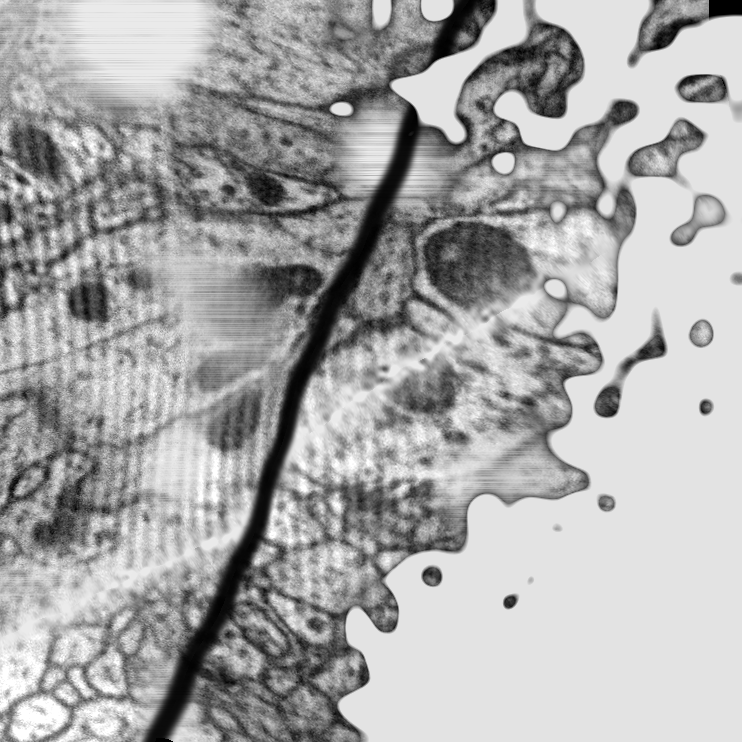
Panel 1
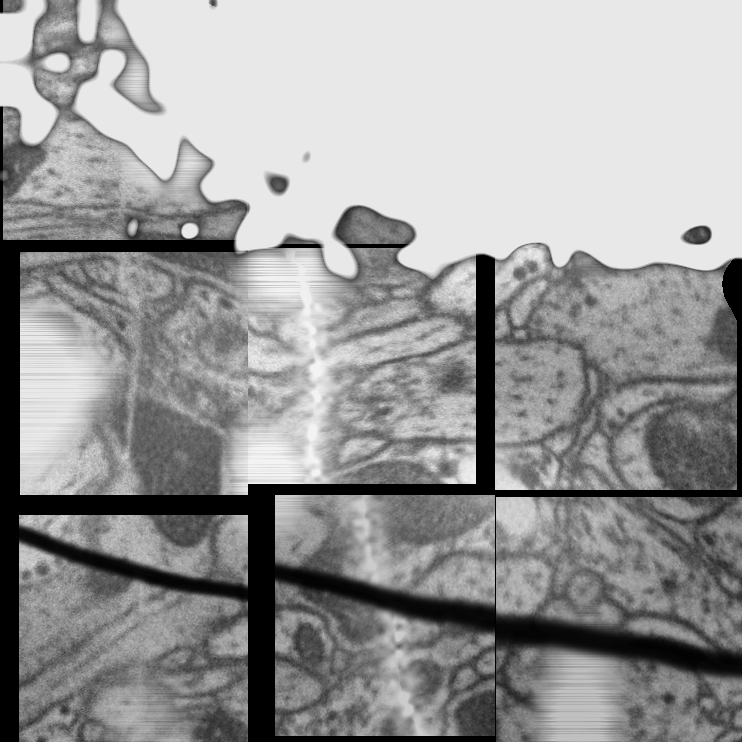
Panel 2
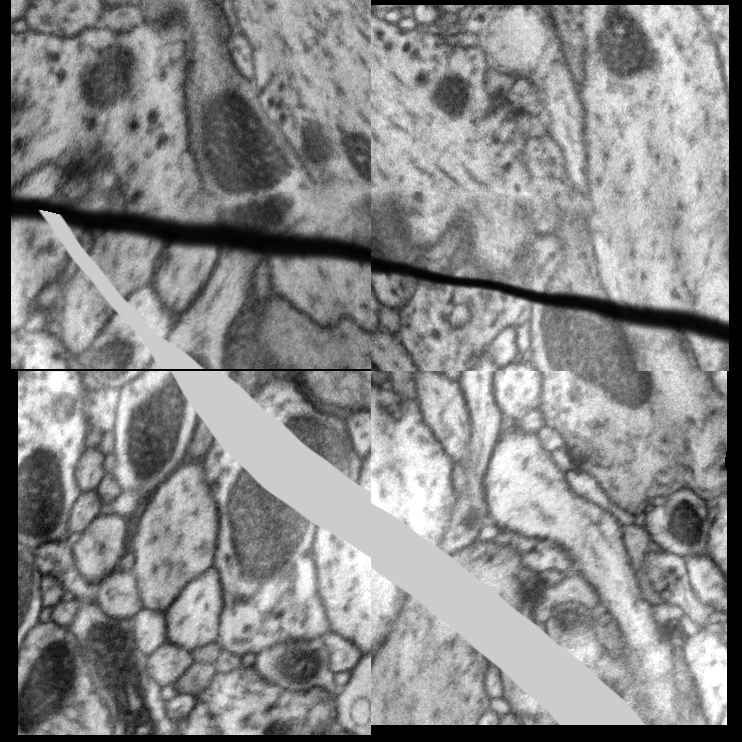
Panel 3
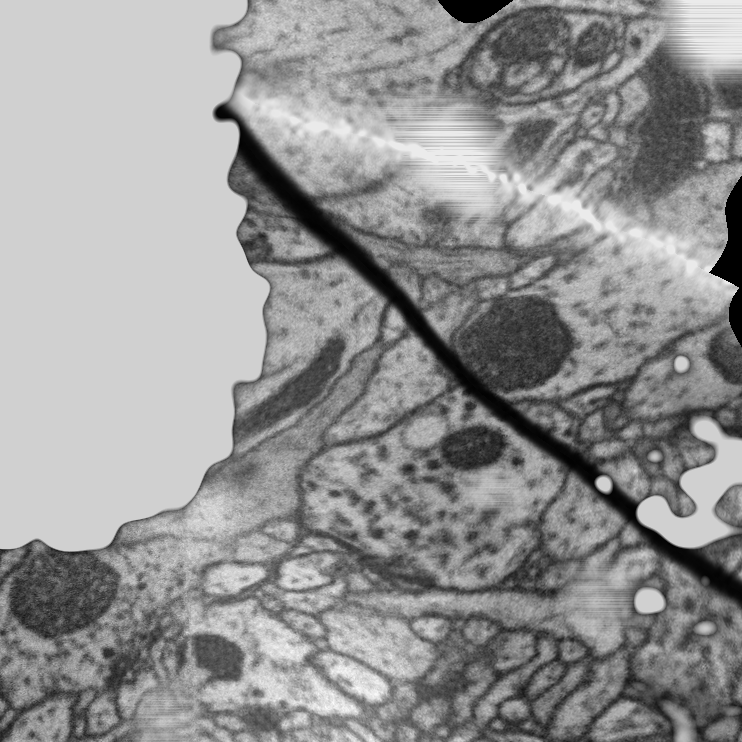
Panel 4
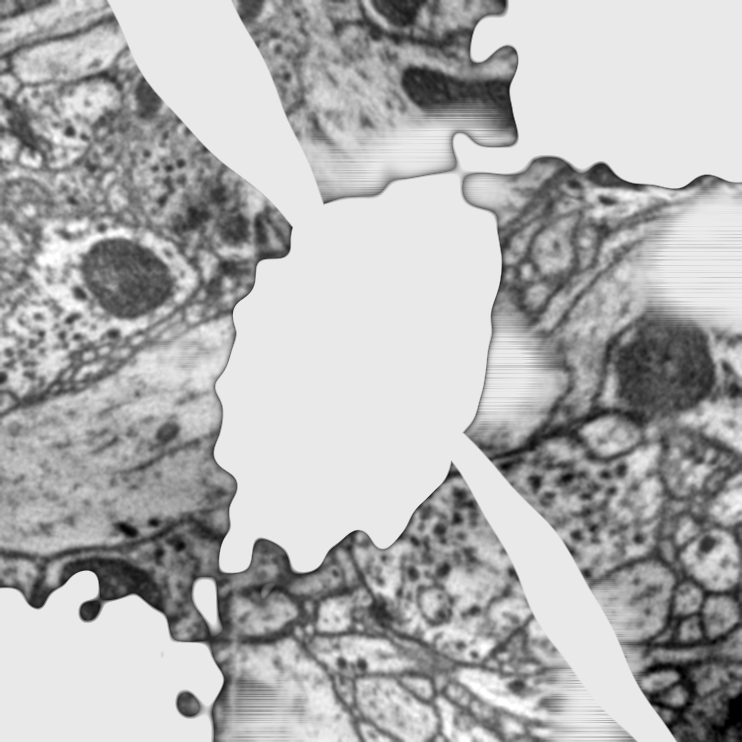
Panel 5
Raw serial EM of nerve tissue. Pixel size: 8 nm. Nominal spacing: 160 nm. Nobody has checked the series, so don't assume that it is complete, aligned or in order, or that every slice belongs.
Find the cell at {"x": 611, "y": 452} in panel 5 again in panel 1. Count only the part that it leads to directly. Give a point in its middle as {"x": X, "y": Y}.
{"x": 422, "y": 315}

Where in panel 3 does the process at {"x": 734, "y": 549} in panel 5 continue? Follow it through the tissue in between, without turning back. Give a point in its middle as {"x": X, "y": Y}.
{"x": 192, "y": 619}

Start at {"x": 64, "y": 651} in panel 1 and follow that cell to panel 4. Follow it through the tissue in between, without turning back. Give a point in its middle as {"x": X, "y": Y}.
{"x": 101, "y": 716}

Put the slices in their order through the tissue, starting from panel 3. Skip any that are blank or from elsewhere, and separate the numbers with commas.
3, 2, 1, 4, 5

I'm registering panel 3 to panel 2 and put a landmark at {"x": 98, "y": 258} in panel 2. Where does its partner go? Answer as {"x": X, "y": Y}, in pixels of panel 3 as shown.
{"x": 541, "y": 152}

